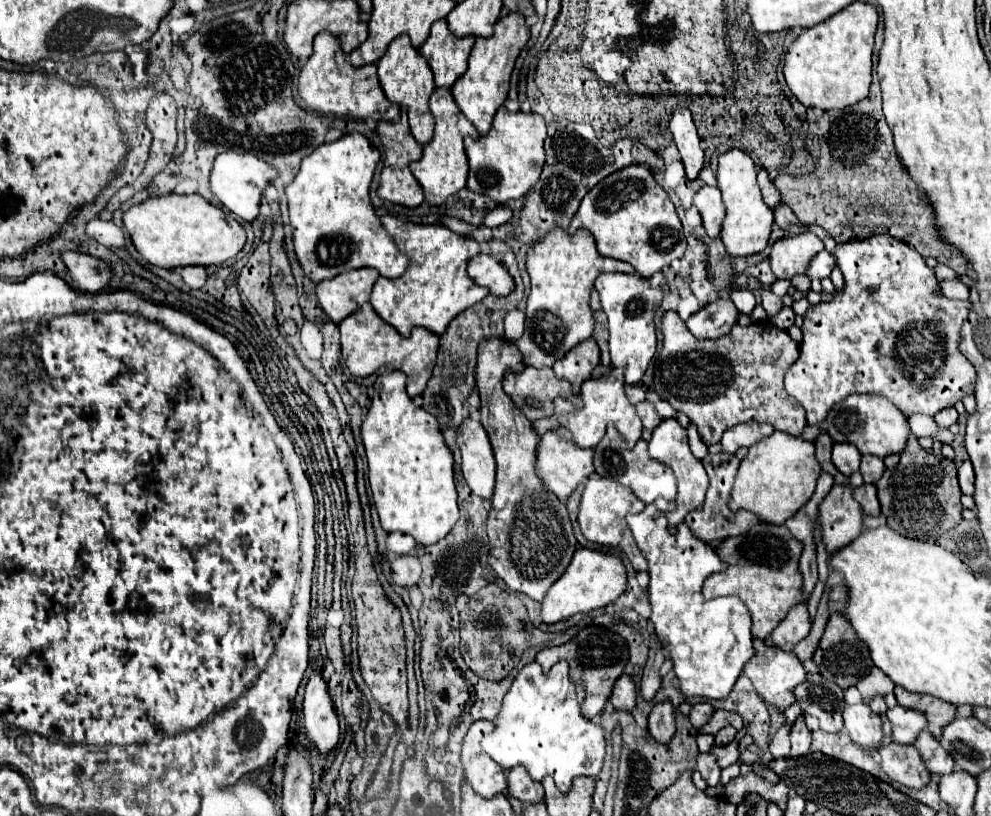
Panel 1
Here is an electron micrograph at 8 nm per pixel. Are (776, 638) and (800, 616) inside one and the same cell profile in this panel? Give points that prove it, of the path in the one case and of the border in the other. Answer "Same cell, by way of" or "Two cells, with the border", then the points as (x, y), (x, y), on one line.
Same cell, by way of (787, 627)

